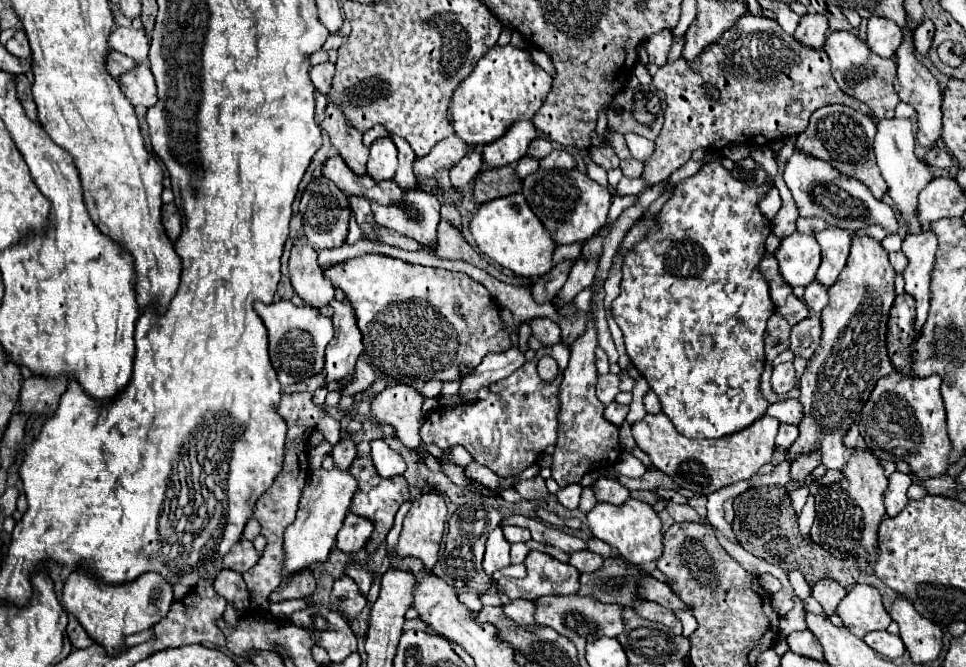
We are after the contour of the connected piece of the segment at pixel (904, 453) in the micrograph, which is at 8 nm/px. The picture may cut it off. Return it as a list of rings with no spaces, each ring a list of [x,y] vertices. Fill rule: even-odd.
[[[890,374],[876,382],[874,392],[870,394],[868,402],[860,410],[860,436],[864,438],[870,452],[880,460],[904,460],[910,466],[910,474],[918,480],[940,476],[948,470],[948,452],[950,452],[950,438],[946,430],[946,410],[940,396],[940,380],[936,374],[928,378],[912,378],[904,374]]]

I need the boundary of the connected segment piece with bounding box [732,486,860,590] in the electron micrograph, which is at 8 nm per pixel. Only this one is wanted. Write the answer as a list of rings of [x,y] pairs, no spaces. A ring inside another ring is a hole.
[[[782,486],[748,488],[744,494],[734,498],[734,510],[736,510],[736,516],[732,520],[732,530],[736,534],[736,540],[744,550],[754,554],[756,558],[762,558],[782,568],[784,572],[790,572],[790,570],[802,572],[810,588],[822,578],[834,578],[834,582],[842,584],[846,590],[856,584],[860,568],[854,558],[838,560],[830,552],[822,550],[818,544],[814,544],[812,540],[800,534],[790,496],[786,500],[786,488]]]

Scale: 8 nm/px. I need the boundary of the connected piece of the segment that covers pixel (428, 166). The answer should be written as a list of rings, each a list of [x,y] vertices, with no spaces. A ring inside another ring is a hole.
[[[452,134],[450,138],[444,138],[442,142],[438,142],[430,154],[414,162],[414,174],[426,176],[426,178],[438,178],[442,188],[452,188],[448,170],[472,150],[474,146],[468,146],[458,138],[458,134]]]

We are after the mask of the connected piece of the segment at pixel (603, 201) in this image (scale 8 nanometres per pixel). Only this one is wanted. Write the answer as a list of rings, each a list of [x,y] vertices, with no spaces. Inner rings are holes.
[[[538,170],[522,182],[522,194],[526,196],[532,212],[550,230],[556,244],[574,244],[596,234],[596,230],[606,224],[610,208],[608,188],[596,184],[580,170]],[[554,186],[554,192],[552,192]]]

